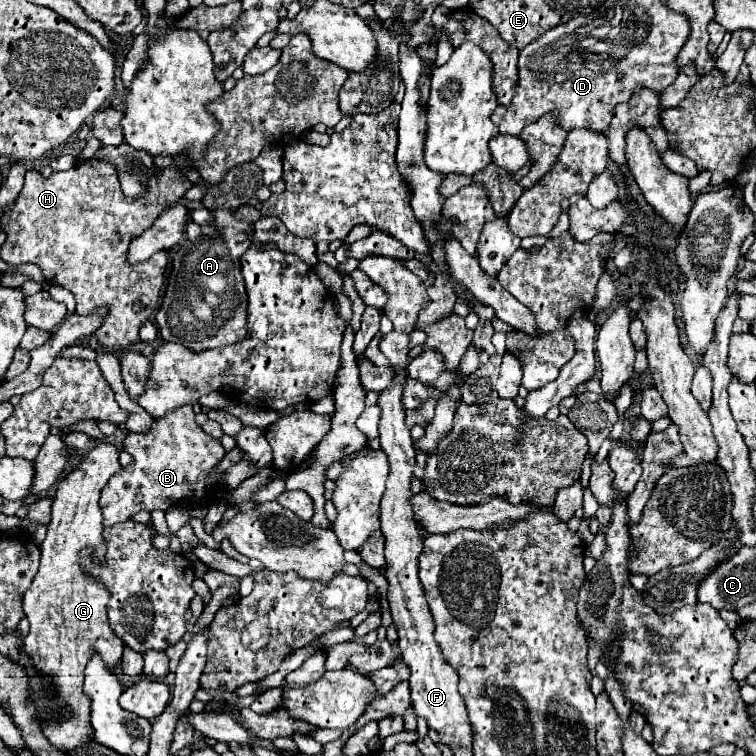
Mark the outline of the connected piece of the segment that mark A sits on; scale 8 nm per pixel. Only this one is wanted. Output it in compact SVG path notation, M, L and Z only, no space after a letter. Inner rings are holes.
M231 208L211 210L211 224L219 228L231 228L231 230L207 228L203 230L203 238L199 242L179 244L171 250L169 282L167 282L161 308L155 314L155 326L159 330L161 342L175 342L189 348L191 352L203 352L203 350L235 344L247 336L247 294L245 294L245 282L241 276L239 260L253 242L253 224L245 220L237 220L233 212L235 210Z

